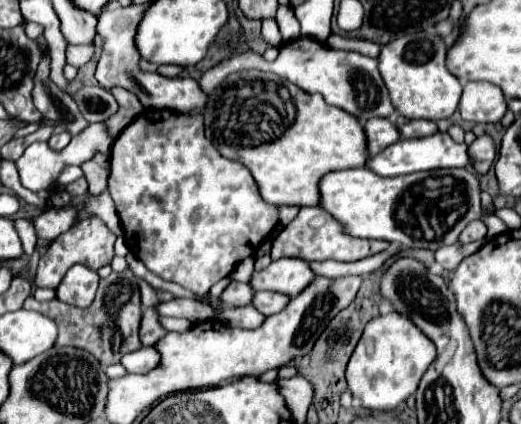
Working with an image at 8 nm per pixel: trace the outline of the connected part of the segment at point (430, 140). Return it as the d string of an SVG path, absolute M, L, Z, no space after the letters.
M437 132L425 138L411 138L411 140L399 140L397 144L391 144L385 148L385 152L379 152L377 156L369 158L367 168L377 172L379 176L403 176L419 170L437 170L437 168L465 168L471 164L471 158L467 154L467 144L457 144L447 132Z

